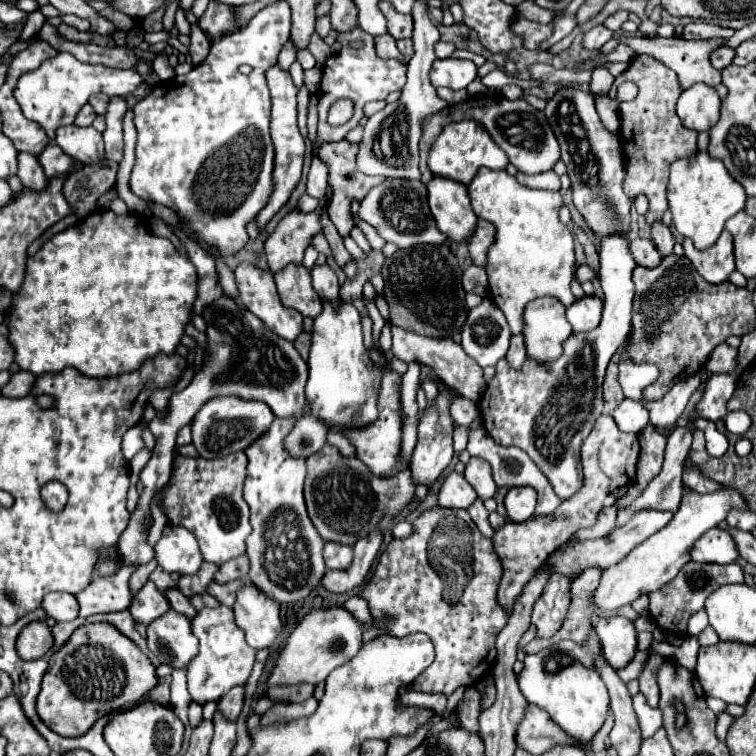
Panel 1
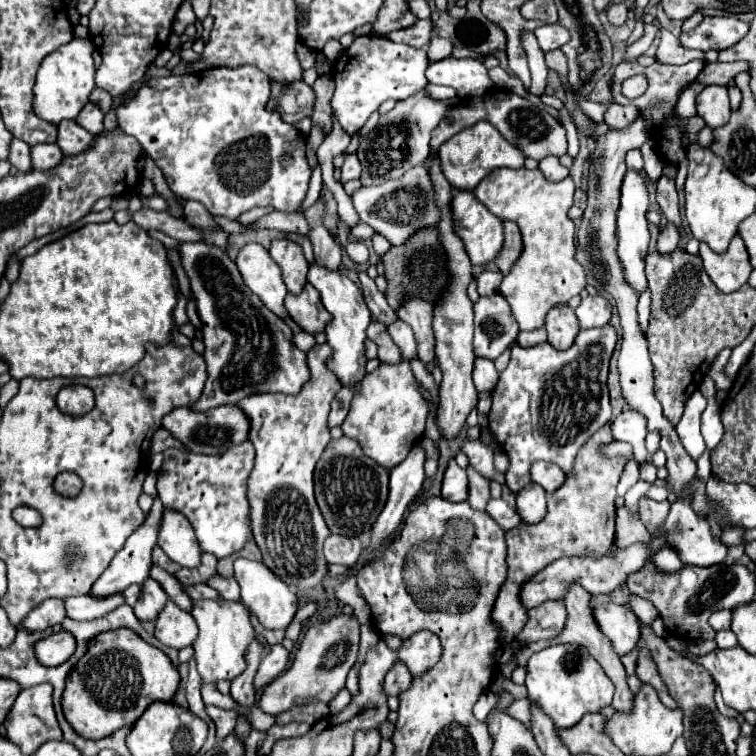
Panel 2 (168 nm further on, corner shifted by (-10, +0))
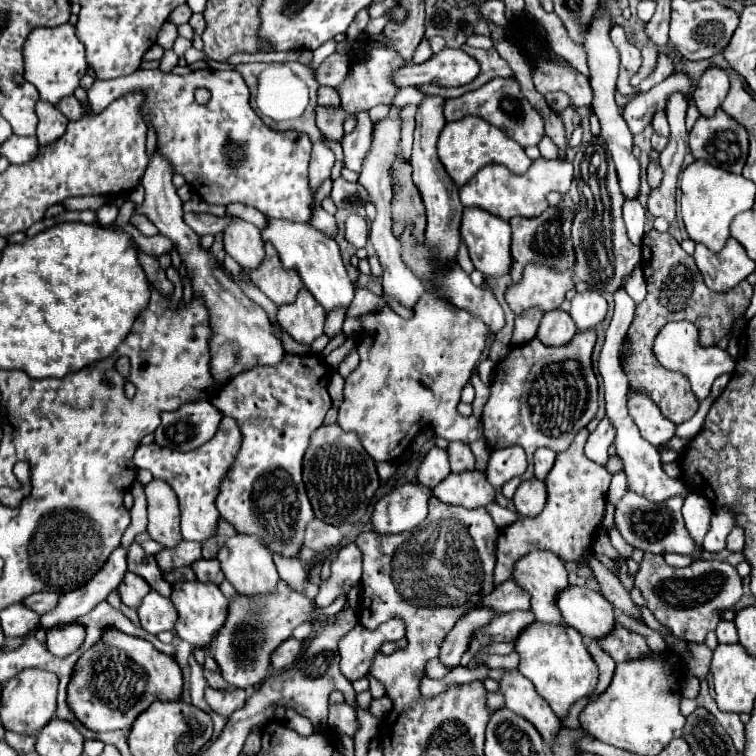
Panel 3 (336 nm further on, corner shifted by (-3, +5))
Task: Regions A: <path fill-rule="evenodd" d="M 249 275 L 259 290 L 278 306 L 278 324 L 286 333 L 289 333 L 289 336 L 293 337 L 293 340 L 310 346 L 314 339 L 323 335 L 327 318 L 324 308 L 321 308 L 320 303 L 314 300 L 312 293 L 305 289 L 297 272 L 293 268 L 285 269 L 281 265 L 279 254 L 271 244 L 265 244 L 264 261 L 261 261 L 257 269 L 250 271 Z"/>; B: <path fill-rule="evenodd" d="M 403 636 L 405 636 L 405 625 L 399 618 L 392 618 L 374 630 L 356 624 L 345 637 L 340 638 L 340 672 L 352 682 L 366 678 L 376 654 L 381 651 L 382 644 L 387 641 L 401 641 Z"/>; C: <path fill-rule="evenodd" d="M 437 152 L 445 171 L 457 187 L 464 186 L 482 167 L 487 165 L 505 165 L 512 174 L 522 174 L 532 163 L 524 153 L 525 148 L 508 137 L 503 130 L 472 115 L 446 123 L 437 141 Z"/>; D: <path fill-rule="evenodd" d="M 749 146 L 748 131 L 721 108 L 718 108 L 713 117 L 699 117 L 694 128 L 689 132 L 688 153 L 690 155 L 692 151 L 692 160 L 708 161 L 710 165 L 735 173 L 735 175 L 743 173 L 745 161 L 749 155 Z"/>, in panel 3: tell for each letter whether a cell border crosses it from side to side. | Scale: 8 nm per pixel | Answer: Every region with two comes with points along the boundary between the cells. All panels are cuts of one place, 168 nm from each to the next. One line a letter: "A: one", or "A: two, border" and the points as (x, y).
A: two, border (303, 286), (290, 303), (278, 306)
B: one
C: one
D: one

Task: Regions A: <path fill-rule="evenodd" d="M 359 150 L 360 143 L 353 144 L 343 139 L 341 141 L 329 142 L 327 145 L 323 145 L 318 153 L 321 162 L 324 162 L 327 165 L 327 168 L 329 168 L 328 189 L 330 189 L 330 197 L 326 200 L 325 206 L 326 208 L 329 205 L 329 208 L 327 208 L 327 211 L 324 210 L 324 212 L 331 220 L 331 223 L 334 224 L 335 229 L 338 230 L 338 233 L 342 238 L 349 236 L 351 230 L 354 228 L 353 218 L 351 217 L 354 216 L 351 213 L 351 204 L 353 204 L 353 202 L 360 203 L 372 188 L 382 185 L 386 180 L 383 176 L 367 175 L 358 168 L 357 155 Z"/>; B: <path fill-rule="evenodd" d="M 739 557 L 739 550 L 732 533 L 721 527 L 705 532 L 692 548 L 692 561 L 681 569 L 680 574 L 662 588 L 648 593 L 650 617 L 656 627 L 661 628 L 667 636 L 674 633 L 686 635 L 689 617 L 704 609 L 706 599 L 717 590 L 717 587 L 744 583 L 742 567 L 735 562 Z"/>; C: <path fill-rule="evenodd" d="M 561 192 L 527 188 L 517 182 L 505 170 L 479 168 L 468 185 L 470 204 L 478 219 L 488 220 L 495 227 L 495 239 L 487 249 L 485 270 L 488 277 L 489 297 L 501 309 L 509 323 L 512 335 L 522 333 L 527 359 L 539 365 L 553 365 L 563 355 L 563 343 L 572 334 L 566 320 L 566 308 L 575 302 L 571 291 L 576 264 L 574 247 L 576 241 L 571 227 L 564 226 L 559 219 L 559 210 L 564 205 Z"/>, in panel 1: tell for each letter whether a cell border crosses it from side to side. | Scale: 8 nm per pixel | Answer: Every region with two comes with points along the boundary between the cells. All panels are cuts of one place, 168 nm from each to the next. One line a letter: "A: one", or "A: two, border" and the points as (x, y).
A: one
B: two, border (692, 561), (706, 563), (734, 562)
C: two, border (565, 308), (552, 295), (548, 294), (532, 299), (522, 311), (522, 332)

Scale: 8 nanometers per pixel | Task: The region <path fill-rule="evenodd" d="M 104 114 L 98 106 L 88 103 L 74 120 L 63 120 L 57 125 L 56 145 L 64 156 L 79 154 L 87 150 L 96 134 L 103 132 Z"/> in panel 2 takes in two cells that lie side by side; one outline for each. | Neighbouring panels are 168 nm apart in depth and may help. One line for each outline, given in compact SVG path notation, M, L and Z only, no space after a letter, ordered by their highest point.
M88 103L77 114L75 122L78 122L79 126L82 126L83 129L88 130L93 135L101 134L104 129L103 116L104 114L98 106Z
M63 120L57 125L56 145L62 150L64 156L79 154L87 150L95 140L95 135L79 126L74 120Z

